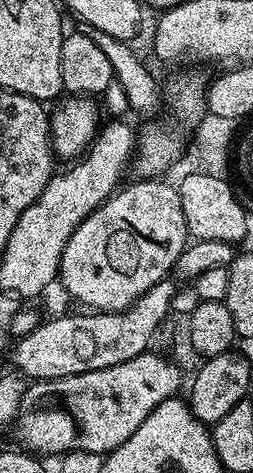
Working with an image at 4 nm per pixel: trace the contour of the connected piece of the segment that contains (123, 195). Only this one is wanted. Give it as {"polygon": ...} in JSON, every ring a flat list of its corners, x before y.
{"polygon":[[157,178,154,180,136,180,132,185,121,187,112,193,100,207,95,208,90,215,82,221,74,230,74,234,70,234,70,242,66,242,66,250,62,250,62,262,60,263,59,283,64,283,64,288,88,310,95,310,97,313,102,312,120,312,130,307,140,296,146,294,152,286,158,281,163,280,169,273,175,269,178,262,178,254,182,254,182,250,187,248,190,243,188,227,186,226,186,218,182,214,182,198,180,197,177,185,175,183,167,184,167,179]]}

